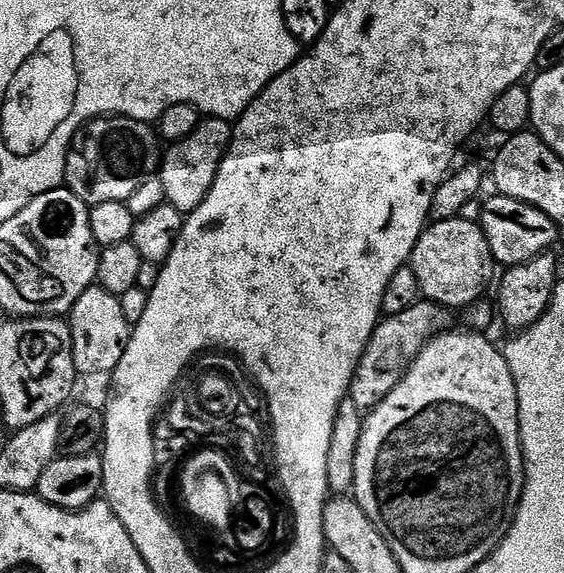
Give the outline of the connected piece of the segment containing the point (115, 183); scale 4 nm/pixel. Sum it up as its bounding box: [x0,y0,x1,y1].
[64,116,162,206]

